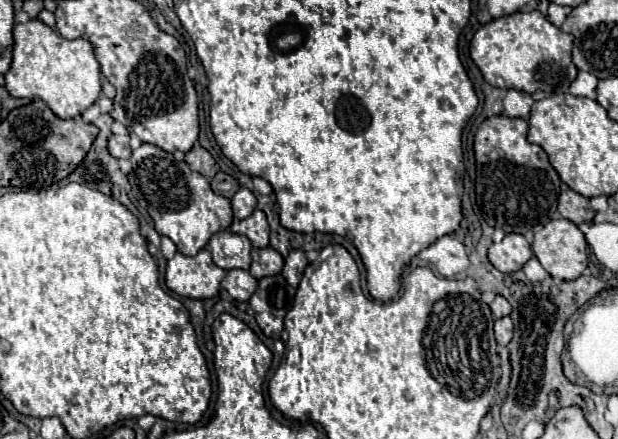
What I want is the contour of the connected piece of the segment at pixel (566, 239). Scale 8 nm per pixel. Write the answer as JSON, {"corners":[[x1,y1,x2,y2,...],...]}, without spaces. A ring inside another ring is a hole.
{"corners":[[549,221,535,231,533,253,557,281,577,279,587,267,587,243,581,229,567,221]]}

